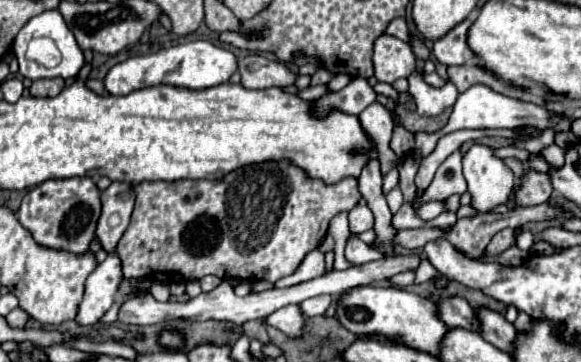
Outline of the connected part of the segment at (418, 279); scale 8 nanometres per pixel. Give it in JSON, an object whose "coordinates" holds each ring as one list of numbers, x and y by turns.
{"coordinates":[[422,258,422,261,415,272,415,284,420,284,425,281,431,280,435,275,438,275,439,272,433,267,433,265,426,258]]}

